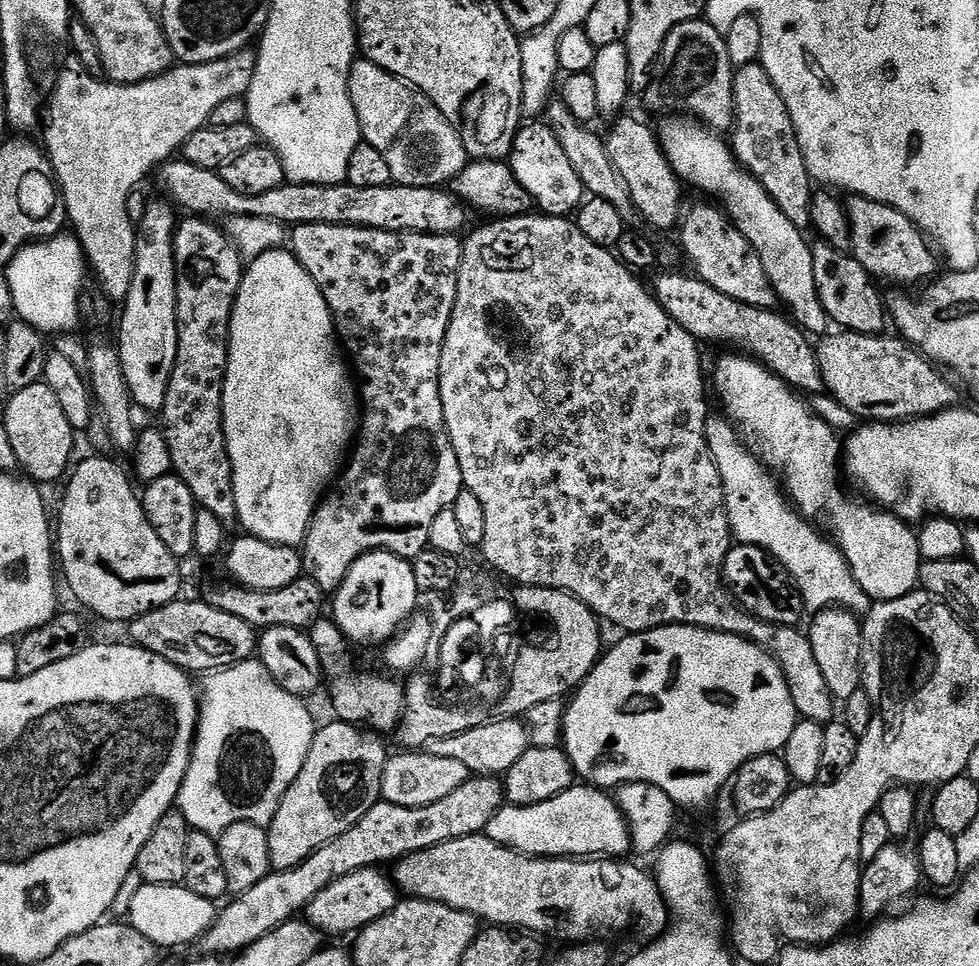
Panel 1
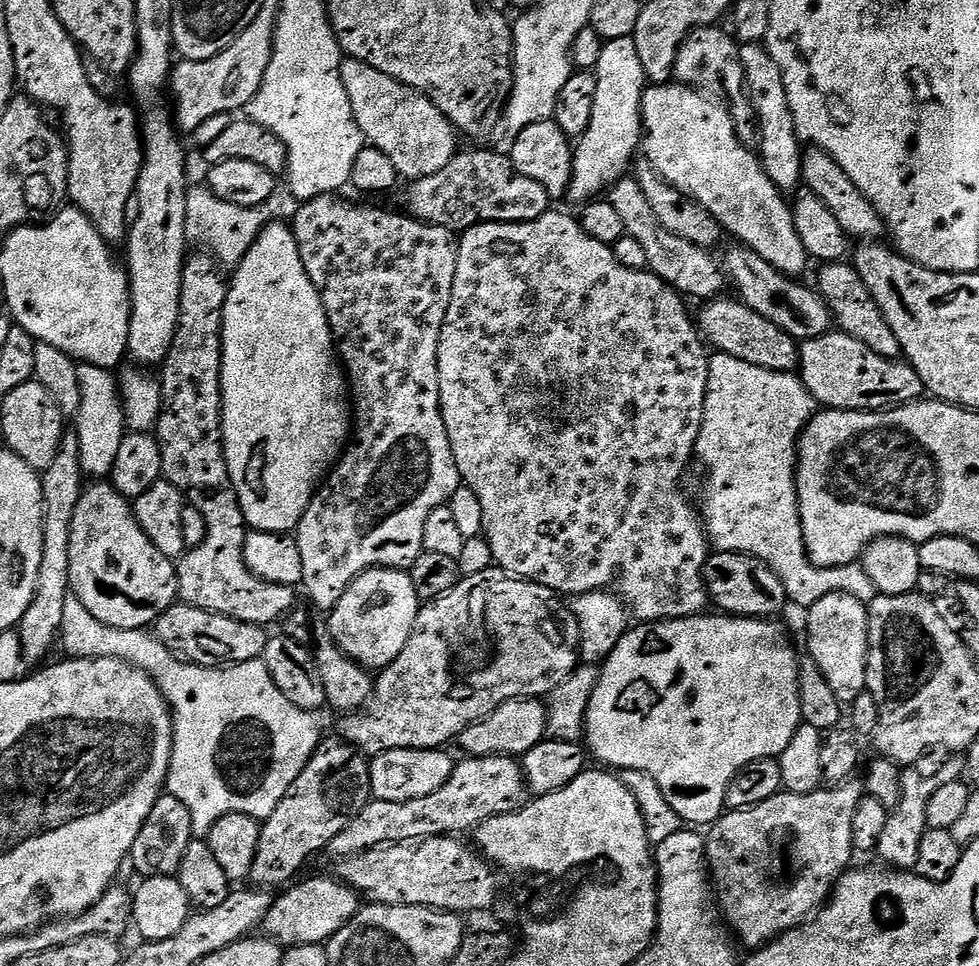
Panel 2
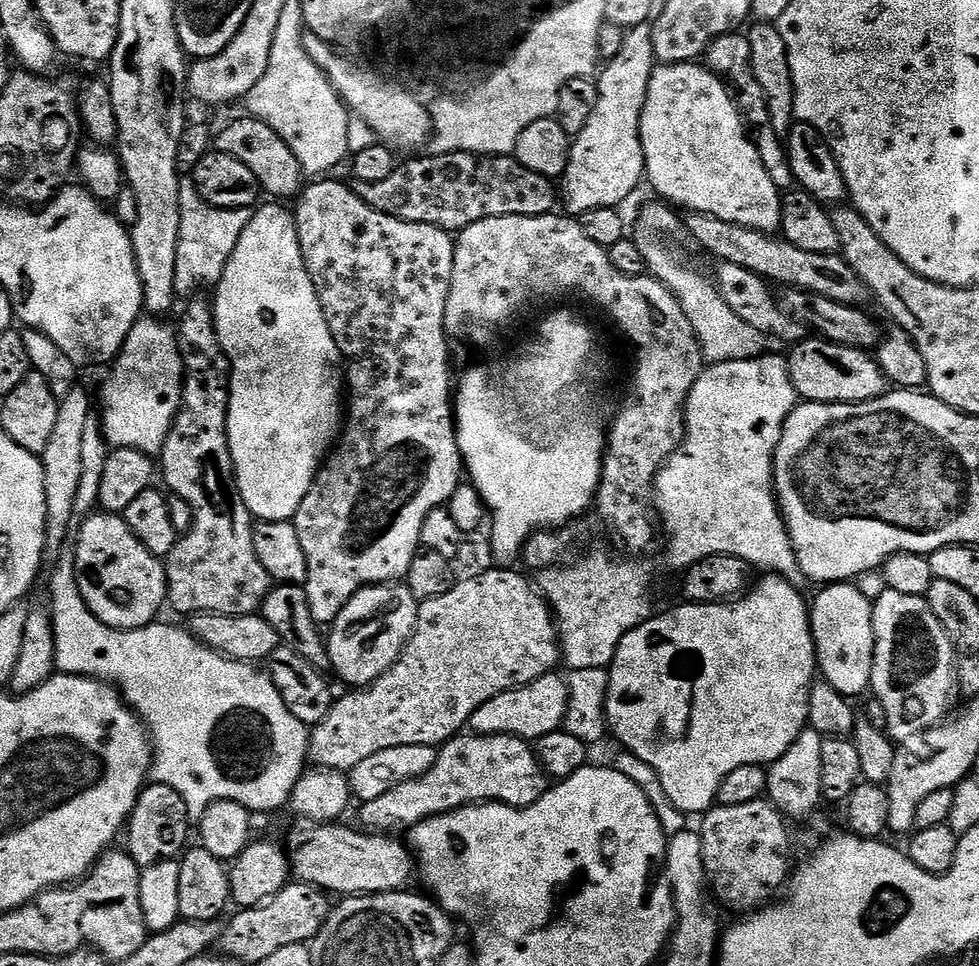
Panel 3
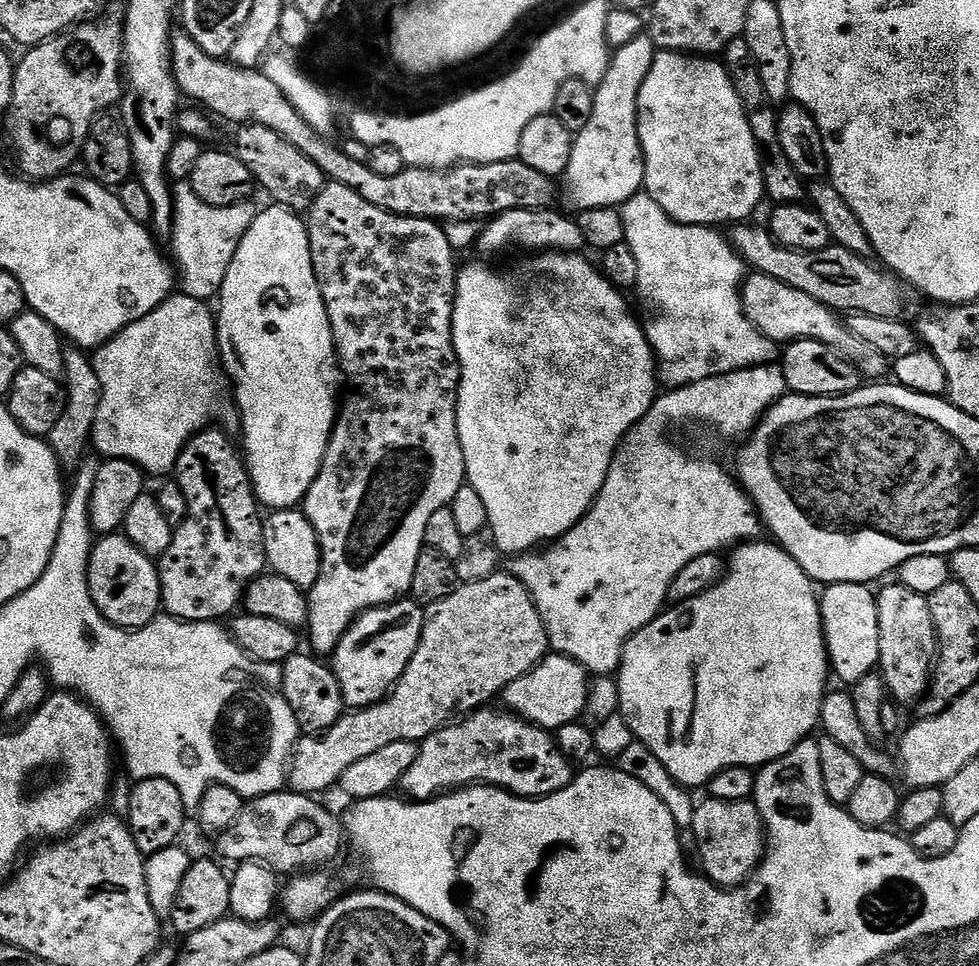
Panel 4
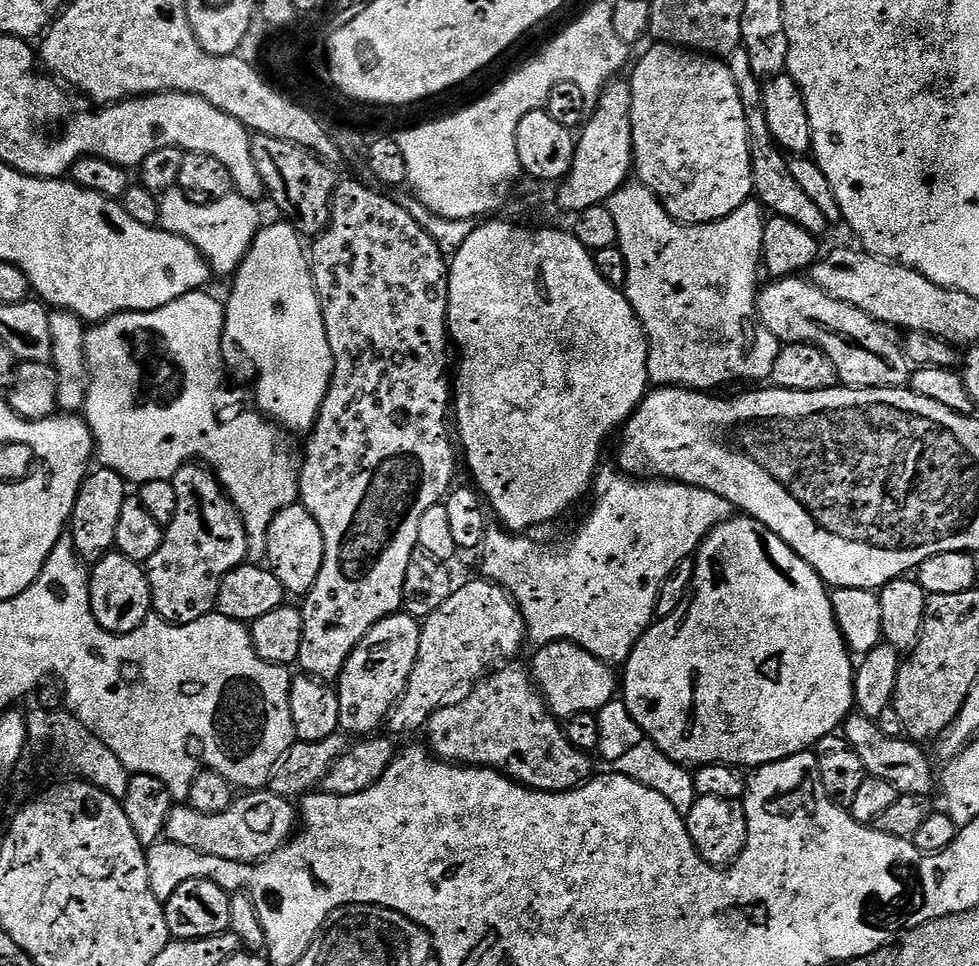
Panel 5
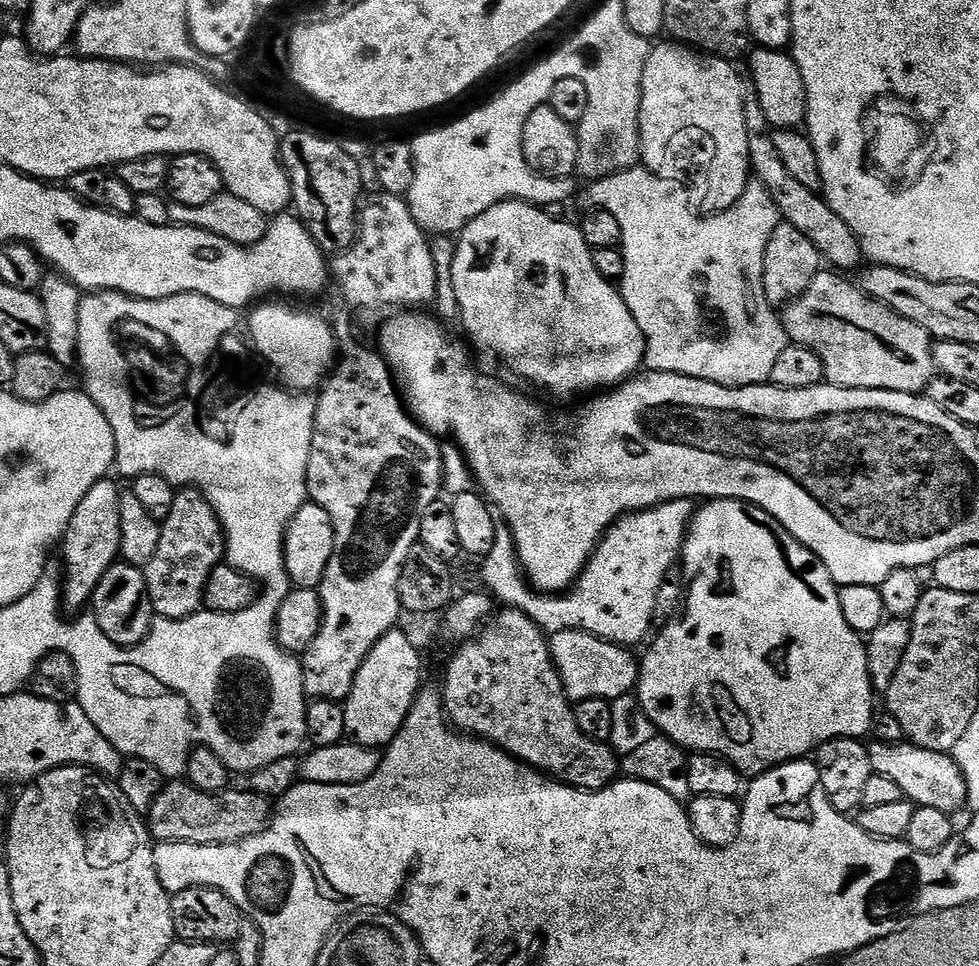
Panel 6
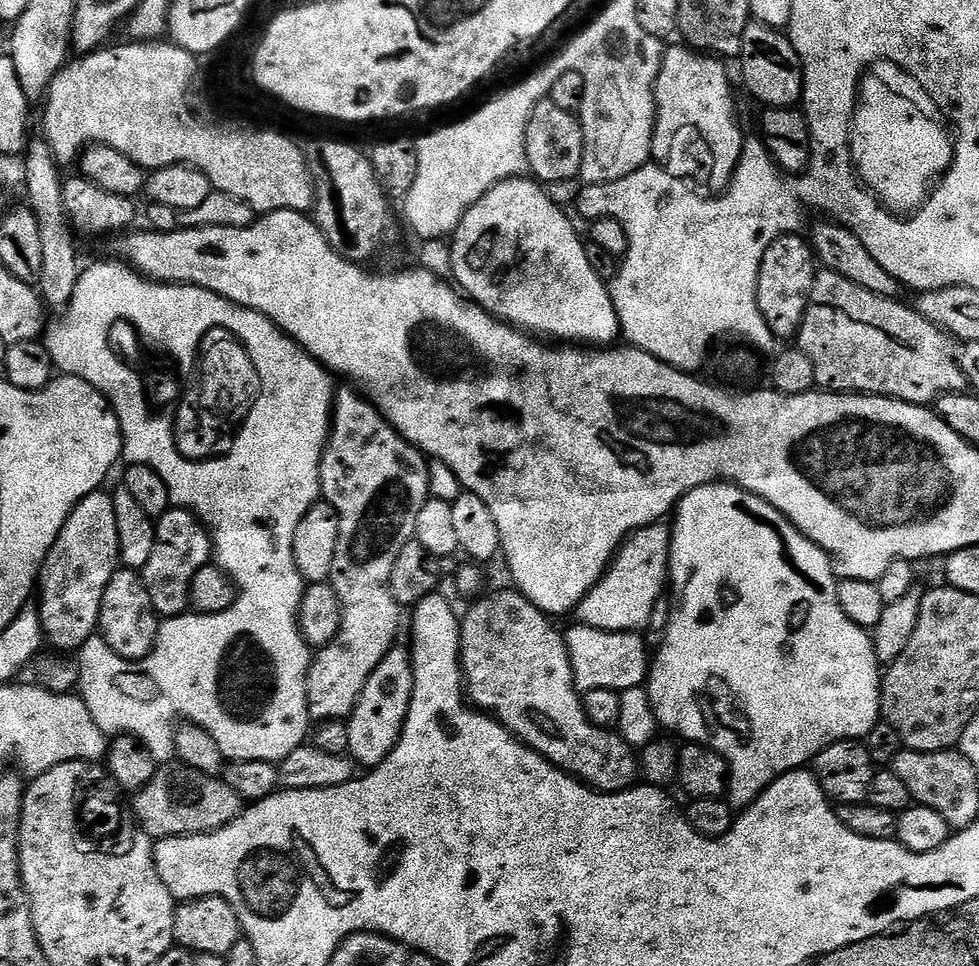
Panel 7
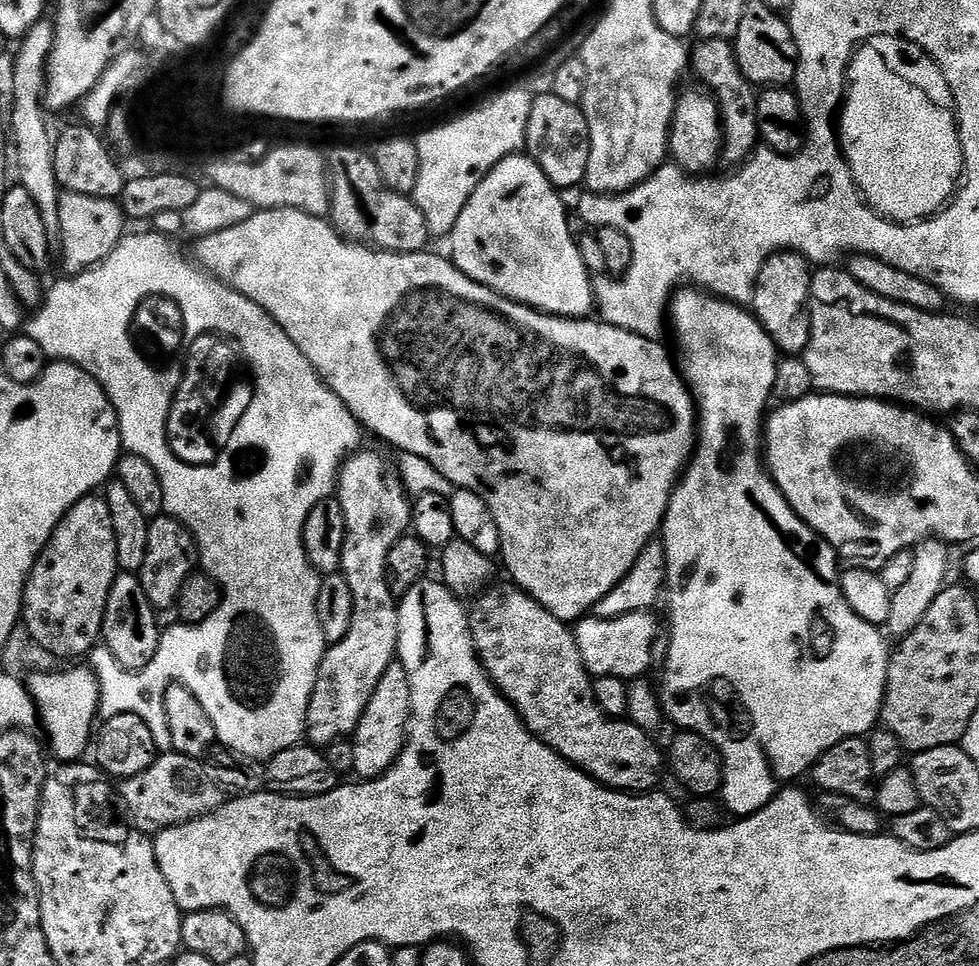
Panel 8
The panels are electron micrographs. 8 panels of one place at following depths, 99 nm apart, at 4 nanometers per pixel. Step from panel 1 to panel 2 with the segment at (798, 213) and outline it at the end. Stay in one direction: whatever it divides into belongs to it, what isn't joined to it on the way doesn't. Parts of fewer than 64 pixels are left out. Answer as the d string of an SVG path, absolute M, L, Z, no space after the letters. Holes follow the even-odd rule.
M763 43L740 44L740 61L744 67L744 83L748 97L756 111L756 120L760 124L758 155L770 182L785 194L792 194L801 187L802 181L802 141L796 133L794 114L790 110L790 98L786 98L786 82L782 78L782 70L778 62L768 53Z

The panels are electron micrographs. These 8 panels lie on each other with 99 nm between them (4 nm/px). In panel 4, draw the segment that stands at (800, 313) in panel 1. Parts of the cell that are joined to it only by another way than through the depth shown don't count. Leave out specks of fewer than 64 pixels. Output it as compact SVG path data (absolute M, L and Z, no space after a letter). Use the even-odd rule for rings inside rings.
M657 51L653 58L653 65L646 74L645 81L641 84L641 90L637 98L637 137L640 140L641 150L644 154L644 184L643 191L648 193L666 212L671 220L678 224L699 224L707 226L731 226L737 222L747 221L756 212L760 203L765 203L764 179L762 178L762 166L760 165L760 145L756 143L752 127L748 121L748 114L744 110L744 103L732 84L732 79L727 68L719 59L709 58L704 54L689 54L687 52Z

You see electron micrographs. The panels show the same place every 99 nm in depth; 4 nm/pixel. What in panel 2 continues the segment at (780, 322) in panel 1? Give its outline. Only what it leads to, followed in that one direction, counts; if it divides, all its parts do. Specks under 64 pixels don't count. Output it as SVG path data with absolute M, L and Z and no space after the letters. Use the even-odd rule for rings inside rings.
M713 298L703 305L698 316L698 331L716 352L754 362L775 372L796 372L800 367L800 344L786 330L774 326L762 314L750 310L739 299Z

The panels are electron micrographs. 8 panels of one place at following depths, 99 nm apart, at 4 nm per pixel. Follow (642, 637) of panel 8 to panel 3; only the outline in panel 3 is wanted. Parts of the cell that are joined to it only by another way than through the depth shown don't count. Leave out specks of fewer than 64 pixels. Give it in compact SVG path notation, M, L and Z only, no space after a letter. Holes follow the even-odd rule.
M555 671L546 673L542 678L534 678L526 686L517 686L490 698L470 717L467 727L478 736L521 736L523 740L535 742L546 734L561 731L567 714L568 681Z

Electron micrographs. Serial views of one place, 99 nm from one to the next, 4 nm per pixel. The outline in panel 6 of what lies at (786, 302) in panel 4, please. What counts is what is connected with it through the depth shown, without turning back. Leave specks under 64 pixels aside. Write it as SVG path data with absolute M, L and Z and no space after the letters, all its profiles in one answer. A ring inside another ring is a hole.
M821 270L799 300L792 301L783 309L782 319L789 341L803 348L812 348L814 354L822 358L825 381L839 388L881 388L891 392L923 393L937 375L932 353L933 336L916 322L902 318L882 302L870 298L848 280L851 279L835 271Z

